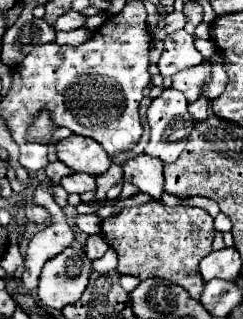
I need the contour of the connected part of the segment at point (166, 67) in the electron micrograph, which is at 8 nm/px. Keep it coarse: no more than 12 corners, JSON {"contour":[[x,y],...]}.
{"contour":[[185,30],[167,34],[159,58],[161,76],[203,62]]}

